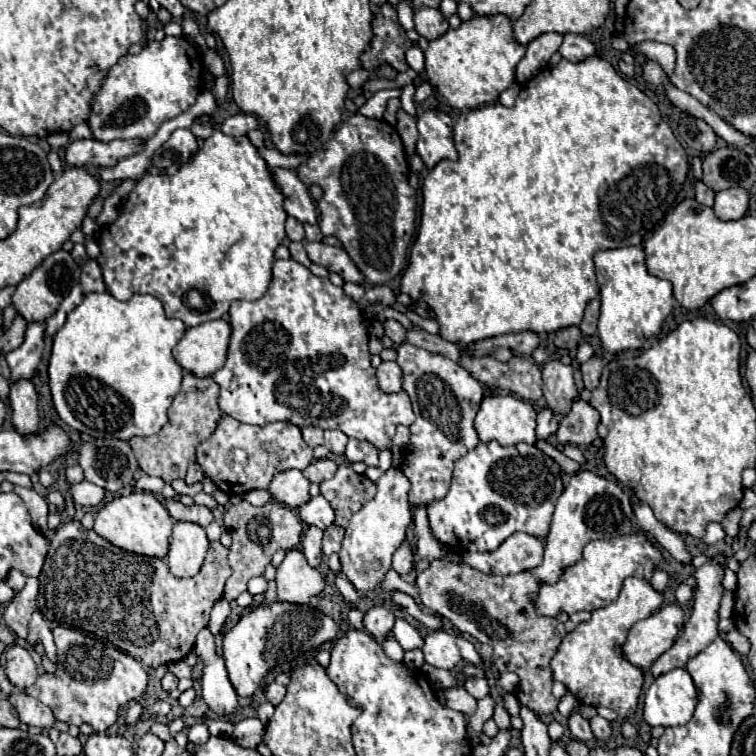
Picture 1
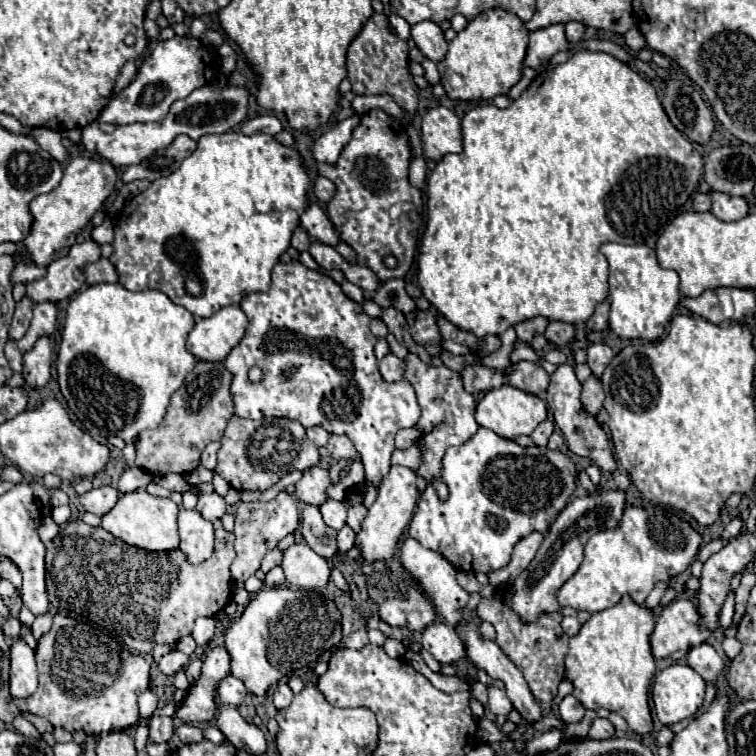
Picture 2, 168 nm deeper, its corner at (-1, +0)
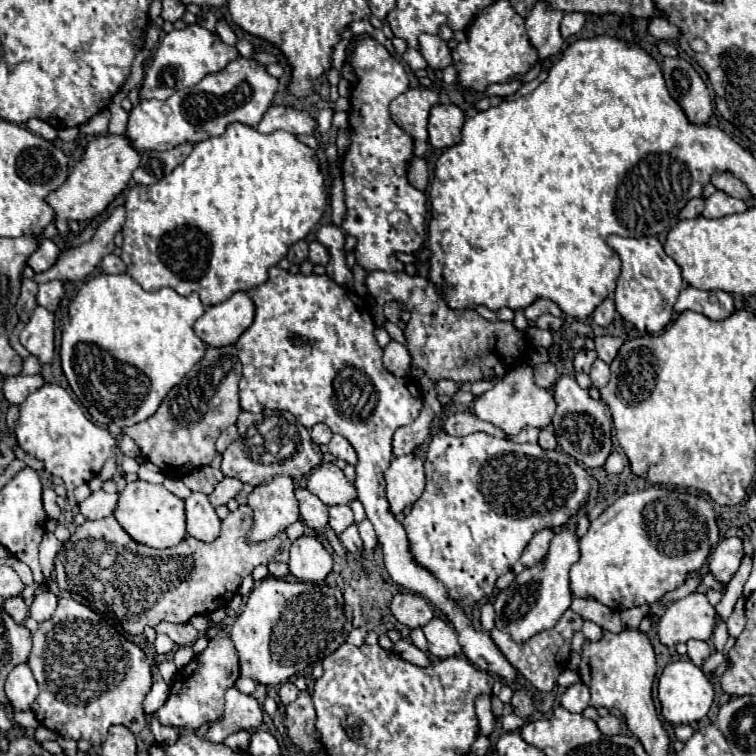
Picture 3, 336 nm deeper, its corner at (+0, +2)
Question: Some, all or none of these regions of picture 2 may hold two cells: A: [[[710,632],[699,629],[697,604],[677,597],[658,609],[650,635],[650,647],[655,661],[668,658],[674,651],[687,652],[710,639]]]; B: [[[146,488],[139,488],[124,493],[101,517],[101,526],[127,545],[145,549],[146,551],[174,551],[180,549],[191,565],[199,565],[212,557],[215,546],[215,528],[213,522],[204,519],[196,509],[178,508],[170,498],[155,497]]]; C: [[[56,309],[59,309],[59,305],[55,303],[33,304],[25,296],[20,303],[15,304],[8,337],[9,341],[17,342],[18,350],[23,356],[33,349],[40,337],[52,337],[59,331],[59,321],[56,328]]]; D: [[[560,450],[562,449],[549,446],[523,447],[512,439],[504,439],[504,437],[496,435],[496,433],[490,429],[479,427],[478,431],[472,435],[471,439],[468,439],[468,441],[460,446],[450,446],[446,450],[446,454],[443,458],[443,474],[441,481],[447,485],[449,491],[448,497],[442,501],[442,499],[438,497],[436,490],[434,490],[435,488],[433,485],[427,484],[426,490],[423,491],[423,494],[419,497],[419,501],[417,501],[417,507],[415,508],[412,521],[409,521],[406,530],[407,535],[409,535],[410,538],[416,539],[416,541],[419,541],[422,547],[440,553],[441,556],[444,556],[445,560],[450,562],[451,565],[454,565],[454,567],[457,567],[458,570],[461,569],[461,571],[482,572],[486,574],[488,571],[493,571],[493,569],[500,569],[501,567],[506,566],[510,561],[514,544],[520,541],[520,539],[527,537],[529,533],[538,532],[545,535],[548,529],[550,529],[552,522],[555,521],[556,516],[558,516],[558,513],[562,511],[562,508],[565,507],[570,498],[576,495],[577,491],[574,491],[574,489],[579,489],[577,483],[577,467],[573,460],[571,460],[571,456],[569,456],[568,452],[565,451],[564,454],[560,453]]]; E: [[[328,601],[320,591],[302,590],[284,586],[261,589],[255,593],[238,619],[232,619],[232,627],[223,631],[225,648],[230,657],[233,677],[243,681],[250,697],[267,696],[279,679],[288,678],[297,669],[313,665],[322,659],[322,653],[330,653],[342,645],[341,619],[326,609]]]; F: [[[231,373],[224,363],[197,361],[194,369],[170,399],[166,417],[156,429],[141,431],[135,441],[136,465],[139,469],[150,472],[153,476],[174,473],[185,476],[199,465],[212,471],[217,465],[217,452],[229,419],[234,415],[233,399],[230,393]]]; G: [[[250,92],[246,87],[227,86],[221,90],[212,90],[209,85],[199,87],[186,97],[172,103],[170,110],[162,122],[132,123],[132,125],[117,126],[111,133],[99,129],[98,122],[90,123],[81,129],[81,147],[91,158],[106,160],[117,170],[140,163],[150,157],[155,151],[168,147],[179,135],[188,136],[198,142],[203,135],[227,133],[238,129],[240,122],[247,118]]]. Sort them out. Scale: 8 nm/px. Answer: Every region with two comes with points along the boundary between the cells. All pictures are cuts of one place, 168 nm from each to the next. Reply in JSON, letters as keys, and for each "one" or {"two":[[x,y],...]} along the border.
{"A":"one","B":{"two":[[179,509],[176,515],[178,548]]},"C":{"two":[[33,304],[31,321],[27,331],[16,341]]},"D":"one","E":"one","F":{"two":[[218,442],[211,442],[201,452],[199,464]]},"G":"one"}

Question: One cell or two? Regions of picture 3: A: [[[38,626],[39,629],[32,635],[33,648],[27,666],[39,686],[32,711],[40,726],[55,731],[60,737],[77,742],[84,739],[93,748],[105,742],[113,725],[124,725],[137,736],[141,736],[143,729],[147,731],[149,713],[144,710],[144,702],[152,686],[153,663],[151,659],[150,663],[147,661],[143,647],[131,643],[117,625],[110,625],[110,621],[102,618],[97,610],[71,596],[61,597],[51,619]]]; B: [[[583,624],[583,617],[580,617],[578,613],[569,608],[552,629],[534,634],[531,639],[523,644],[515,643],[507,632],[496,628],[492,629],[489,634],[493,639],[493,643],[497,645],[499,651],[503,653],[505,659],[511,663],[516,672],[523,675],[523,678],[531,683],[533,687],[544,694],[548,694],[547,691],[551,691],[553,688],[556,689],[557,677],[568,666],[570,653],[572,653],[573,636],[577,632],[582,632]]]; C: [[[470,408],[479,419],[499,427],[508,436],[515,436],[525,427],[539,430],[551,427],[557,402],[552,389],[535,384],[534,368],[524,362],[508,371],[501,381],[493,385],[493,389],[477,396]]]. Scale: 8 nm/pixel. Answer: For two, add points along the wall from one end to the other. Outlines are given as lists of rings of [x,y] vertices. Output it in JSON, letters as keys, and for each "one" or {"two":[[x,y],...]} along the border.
{"A":"one","B":"one","C":"one"}

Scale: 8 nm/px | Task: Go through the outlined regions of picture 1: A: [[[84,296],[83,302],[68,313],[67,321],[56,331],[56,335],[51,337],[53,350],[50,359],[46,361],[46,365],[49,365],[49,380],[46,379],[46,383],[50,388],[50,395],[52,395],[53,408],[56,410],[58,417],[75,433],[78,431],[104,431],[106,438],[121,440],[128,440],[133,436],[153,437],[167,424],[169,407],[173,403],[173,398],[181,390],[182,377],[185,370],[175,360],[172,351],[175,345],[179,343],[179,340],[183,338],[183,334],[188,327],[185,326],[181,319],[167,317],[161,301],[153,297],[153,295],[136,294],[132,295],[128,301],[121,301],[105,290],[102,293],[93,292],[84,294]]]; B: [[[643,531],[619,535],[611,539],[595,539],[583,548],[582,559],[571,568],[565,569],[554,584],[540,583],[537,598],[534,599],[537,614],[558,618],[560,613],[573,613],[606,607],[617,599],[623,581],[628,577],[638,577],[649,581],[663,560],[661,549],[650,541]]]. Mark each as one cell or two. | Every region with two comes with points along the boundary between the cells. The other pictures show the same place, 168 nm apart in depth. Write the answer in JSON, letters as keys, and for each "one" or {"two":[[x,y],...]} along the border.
{"A":"one","B":"one"}

